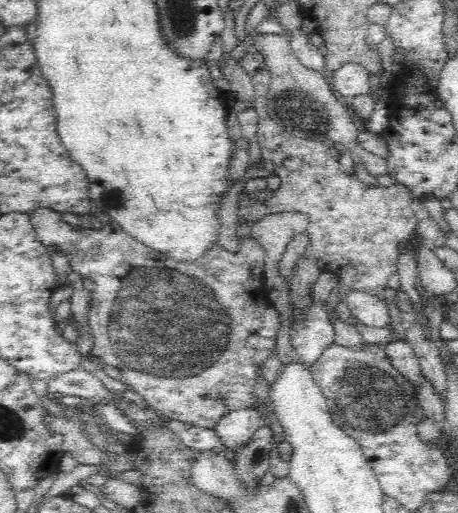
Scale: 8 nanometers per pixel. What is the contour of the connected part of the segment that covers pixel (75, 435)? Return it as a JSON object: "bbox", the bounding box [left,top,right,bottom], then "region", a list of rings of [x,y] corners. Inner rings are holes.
{"bbox":[48,416,108,464],"region":[[[48,416],[48,428],[64,436],[62,451],[71,455],[80,464],[102,464],[108,452],[99,449],[82,435],[80,425],[62,418]]]}

